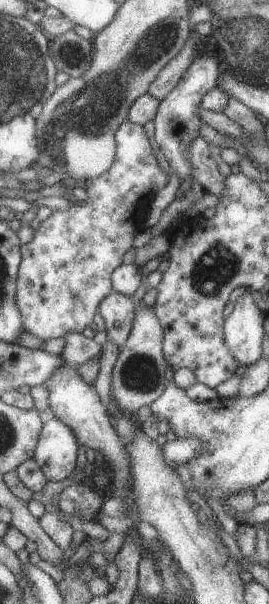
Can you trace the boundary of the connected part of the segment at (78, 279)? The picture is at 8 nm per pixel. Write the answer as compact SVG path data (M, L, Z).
M128 120L120 126L117 132L117 155L112 168L107 173L102 174L96 178L88 179L83 184L85 191L87 192L87 198L81 205L70 205L67 210L53 211L47 219L39 223L38 229L34 232L34 237L29 243L21 245L23 261L19 270L19 280L17 281L17 303L20 307L20 312L23 314L24 330L28 333L32 333L34 336L40 338L40 340L50 340L50 338L62 338L68 333L72 332L84 332L86 328L94 327L94 318L96 314L100 313L99 308L104 298L108 298L114 290L113 285L113 273L119 266L124 264L124 256L128 250L134 250L134 240L136 240L136 234L145 230L144 222L148 218L148 212L150 212L150 204L152 200L156 198L156 194L166 188L168 184L168 176L164 174L162 166L158 164L158 158L154 156L154 148L152 148L152 142L146 134L146 128L142 125L138 125Z

